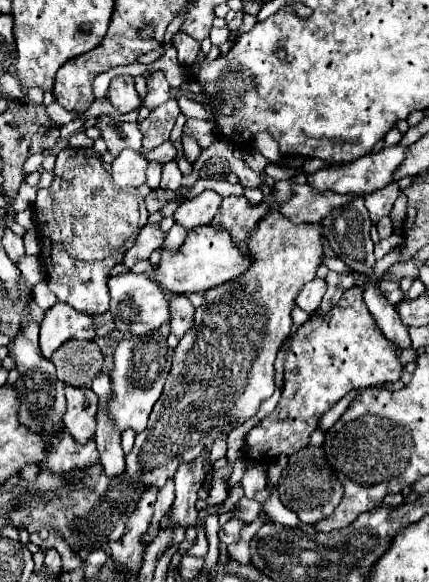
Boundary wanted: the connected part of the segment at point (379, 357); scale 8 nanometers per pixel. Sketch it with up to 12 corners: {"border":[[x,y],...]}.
{"border":[[350,287],[288,335],[282,397],[246,435],[310,443],[348,391],[400,379],[398,347]]}

